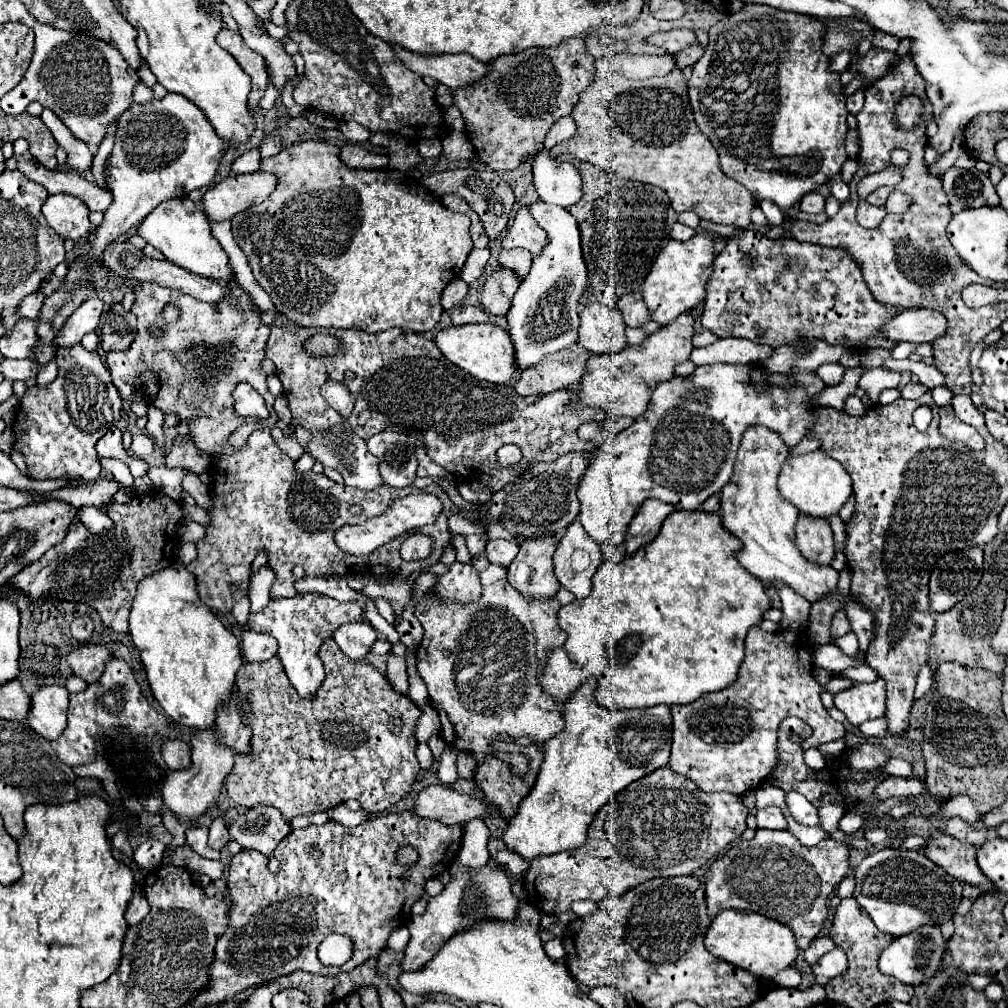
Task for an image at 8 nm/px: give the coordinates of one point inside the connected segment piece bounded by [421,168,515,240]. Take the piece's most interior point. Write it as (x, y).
(492, 198)

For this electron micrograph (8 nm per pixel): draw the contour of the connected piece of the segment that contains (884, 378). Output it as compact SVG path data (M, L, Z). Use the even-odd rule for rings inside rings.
M871 368L863 370L859 378L859 386L867 390L869 400L875 404L877 396L883 388L897 388L901 382L901 372L887 370L887 368Z

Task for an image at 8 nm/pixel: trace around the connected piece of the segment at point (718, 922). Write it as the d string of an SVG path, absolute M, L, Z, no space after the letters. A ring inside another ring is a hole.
M723 910L719 912L705 934L705 948L715 956L721 958L737 968L751 972L755 978L771 980L779 970L793 964L799 956L793 932L761 914L743 912L743 910Z

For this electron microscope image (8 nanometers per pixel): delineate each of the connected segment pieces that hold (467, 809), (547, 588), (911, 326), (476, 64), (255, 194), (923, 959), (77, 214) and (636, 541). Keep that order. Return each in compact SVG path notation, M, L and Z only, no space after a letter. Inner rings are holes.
M445 784L425 786L415 798L413 812L429 820L461 826L471 818L485 818L489 814L485 802L459 794L457 790Z
M553 536L525 540L517 558L507 568L507 578L519 594L533 600L547 600L561 588L553 574L553 552L557 540Z
M911 308L883 326L883 336L895 342L933 342L947 330L947 318L931 308Z
M391 44L399 60L411 68L419 76L431 76L437 82L459 88L469 82L475 82L487 74L485 64L467 54L443 54L443 56L419 56L415 52L407 52L407 48L399 48L399 44Z
M253 172L243 176L227 176L203 196L209 222L223 222L235 214L263 202L275 188L277 180L269 172Z
M925 926L919 930L913 930L907 936L899 936L893 940L893 944L881 954L879 958L879 970L883 974L895 976L897 980L905 982L905 984L923 984L925 980L933 978L935 972L939 970L941 958L945 952L945 940L941 936L941 930L937 926Z
M55 194L43 204L43 216L47 224L61 236L71 240L81 240L89 236L89 208L75 196Z
M645 500L639 508L639 512L635 514L635 518L631 520L627 534L625 534L625 550L627 556L637 552L641 546L649 544L661 530L661 524L665 520L665 516L669 516L675 510L675 506L665 504L661 500Z

